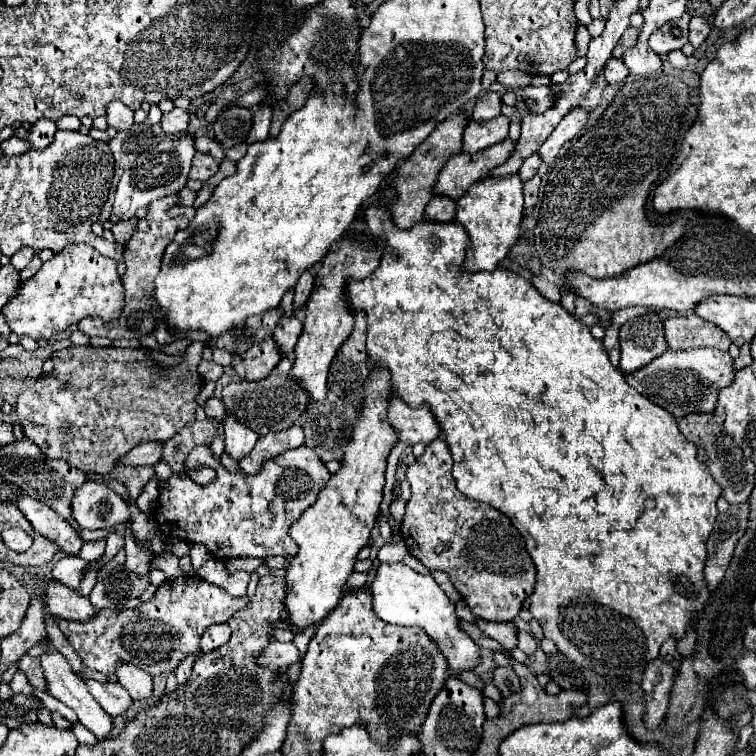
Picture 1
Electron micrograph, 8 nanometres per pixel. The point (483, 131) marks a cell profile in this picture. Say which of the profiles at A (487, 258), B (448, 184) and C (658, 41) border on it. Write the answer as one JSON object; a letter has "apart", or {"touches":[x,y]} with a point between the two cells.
{"A":"apart","B":{"touches":[485,148]},"C":"apart"}

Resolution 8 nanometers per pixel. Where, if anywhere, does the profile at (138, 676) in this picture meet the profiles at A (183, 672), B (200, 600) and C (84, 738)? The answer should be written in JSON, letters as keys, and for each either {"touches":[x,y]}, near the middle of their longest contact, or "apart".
{"A":"apart","B":{"touches":[133,665]},"C":"apart"}

